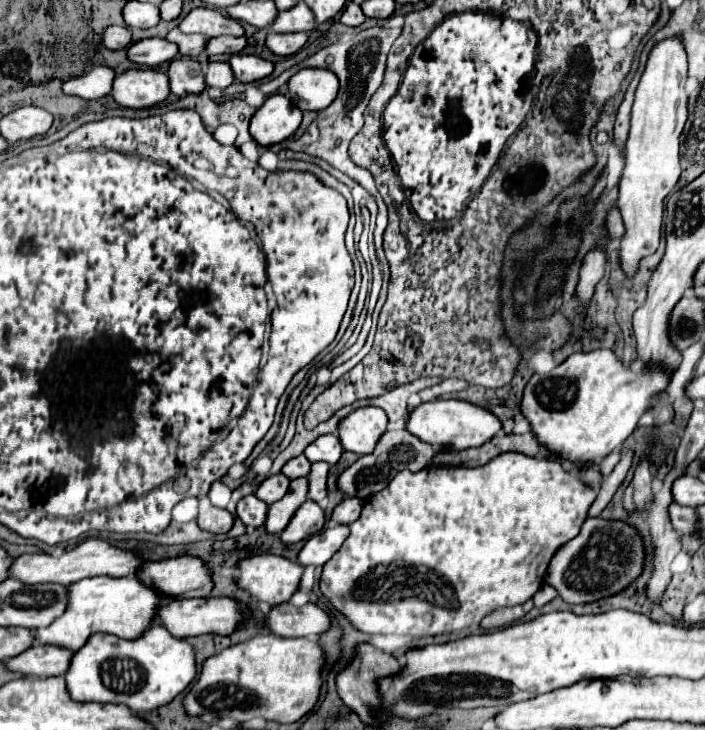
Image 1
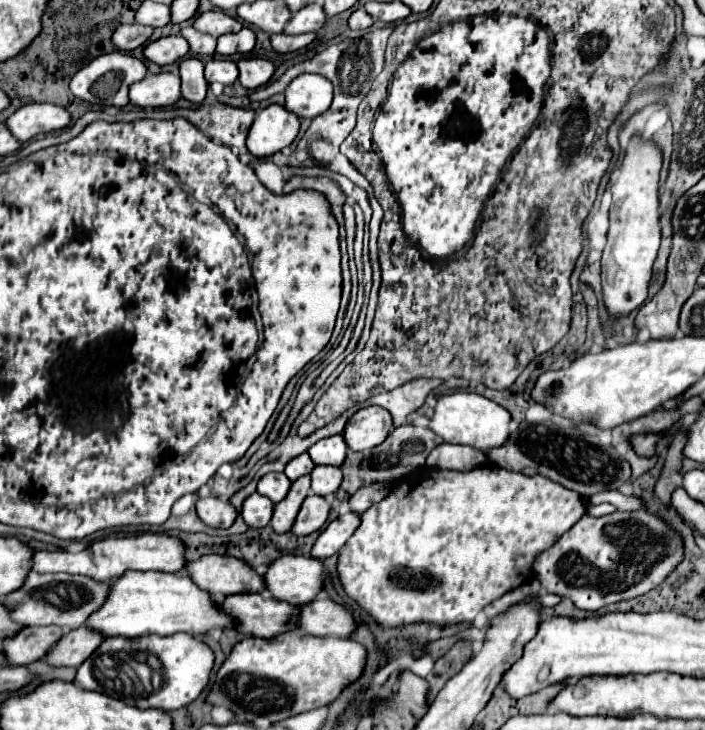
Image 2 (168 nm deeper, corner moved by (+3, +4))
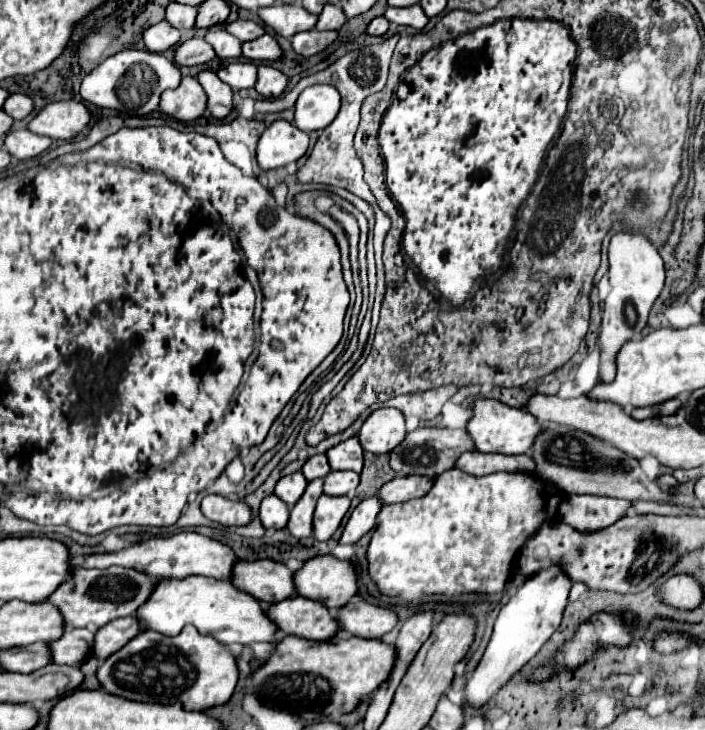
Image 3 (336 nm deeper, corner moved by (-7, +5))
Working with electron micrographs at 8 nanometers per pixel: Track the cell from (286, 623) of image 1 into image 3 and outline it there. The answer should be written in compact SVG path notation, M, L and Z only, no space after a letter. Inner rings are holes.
M354 600L354 602L346 604L344 608L338 610L336 618L342 622L344 632L348 632L352 636L360 636L360 638L382 638L384 634L392 632L398 626L398 614L392 608L374 606L374 604L368 604L366 600Z

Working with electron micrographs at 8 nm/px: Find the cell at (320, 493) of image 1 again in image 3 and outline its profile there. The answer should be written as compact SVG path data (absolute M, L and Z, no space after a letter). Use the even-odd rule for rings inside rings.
M330 472L324 478L324 494L328 496L346 496L352 494L360 482L360 476L356 472Z

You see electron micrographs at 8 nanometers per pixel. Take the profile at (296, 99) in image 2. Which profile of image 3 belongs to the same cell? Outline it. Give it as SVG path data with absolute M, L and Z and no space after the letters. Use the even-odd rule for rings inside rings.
M310 86L306 88L294 110L294 126L302 132L324 130L340 110L340 94L334 86Z

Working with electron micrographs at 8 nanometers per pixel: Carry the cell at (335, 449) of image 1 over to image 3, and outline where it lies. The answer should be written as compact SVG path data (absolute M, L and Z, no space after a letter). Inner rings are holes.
M350 438L334 448L330 448L326 452L332 470L354 470L354 472L362 472L362 462L364 462L364 450L358 442L358 438Z

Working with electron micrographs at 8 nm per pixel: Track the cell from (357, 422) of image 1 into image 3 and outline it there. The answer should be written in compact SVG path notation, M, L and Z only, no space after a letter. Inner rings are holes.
M378 408L374 410L360 430L360 444L372 454L392 452L404 438L404 414L396 408Z

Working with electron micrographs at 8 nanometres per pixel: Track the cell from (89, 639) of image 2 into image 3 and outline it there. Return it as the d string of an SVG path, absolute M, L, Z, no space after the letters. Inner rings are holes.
M136 616L118 618L102 626L94 638L94 656L98 660L106 660L106 656L112 656L114 652L118 652L118 648L124 648L142 630L144 628Z

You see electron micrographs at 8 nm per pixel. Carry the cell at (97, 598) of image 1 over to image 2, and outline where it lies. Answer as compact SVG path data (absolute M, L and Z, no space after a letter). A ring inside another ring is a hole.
M136 571L136 573L124 573L124 577L116 579L110 585L108 591L108 601L104 601L104 607L96 609L96 613L92 613L88 617L88 621L84 623L88 629L98 631L100 635L108 637L108 635L122 635L122 637L142 637L142 635L172 635L172 633L180 633L180 631L194 631L198 635L210 631L210 627L232 627L232 619L222 613L216 605L214 599L198 589L192 581L188 581L188 577L176 575L176 573L162 573L162 571Z

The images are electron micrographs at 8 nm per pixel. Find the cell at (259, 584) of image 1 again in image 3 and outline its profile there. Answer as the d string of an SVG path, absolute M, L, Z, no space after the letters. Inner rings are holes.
M316 556L294 574L294 582L300 596L322 602L330 610L346 606L356 594L356 570L350 560L338 560L334 556Z

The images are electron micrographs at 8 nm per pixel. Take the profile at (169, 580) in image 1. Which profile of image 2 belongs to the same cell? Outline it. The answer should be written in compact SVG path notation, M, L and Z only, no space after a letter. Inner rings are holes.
M202 555L200 559L186 561L180 575L190 577L200 589L214 597L226 597L234 593L258 593L264 591L264 581L252 569L228 555Z

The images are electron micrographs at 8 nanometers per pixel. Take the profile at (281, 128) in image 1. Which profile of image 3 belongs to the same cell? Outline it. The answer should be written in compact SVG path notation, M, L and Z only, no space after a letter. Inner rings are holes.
M276 120L260 136L256 160L258 166L264 172L268 172L300 160L306 154L306 150L308 150L308 134L300 132L294 124L286 120Z

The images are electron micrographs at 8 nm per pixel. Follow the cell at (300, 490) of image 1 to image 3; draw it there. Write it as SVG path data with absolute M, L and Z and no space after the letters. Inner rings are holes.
M316 478L312 482L308 482L308 488L304 492L304 496L290 508L290 520L288 520L288 530L292 536L296 538L308 538L312 534L312 514L314 514L314 506L316 500L322 494L322 478Z

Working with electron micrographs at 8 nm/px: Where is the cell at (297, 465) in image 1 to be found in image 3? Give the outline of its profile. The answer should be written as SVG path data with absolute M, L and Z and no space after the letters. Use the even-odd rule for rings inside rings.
M318 454L318 456L312 456L308 458L308 462L302 466L302 474L306 476L306 480L314 480L314 478L324 478L328 472L330 472L330 464L328 464L328 458L326 454Z

